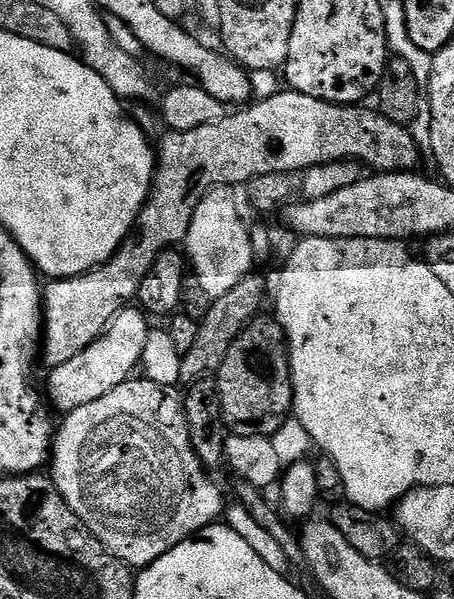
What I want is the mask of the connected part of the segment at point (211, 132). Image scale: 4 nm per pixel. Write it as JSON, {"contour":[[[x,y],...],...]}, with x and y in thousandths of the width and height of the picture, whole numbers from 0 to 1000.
{"contour":[[[648,150],[630,152],[615,154],[608,160],[584,162],[573,174],[546,172],[478,204],[460,204],[460,210],[434,210],[434,217],[366,222],[368,229],[346,240],[333,324],[315,339],[315,349],[306,352],[297,376],[267,404],[262,416],[251,421],[244,432],[216,447],[183,454],[174,461],[145,461],[139,467],[115,466],[106,472],[112,476],[106,481],[101,476],[93,482],[106,616],[152,604],[152,598],[170,598],[178,584],[194,581],[211,564],[227,559],[233,548],[244,546],[253,526],[304,496],[311,471],[319,471],[319,457],[337,451],[337,437],[346,437],[350,426],[410,402],[416,384],[432,372],[438,342],[467,314],[520,311],[518,307],[535,311],[575,290],[604,287],[667,290],[681,280],[696,280],[700,274],[736,270],[789,270],[835,290],[901,287],[916,279],[912,274],[923,267],[927,249],[905,227],[903,212],[866,204],[815,179],[808,182],[800,180],[802,177],[771,174],[727,174],[714,167],[681,164],[681,157],[663,157]]]}

